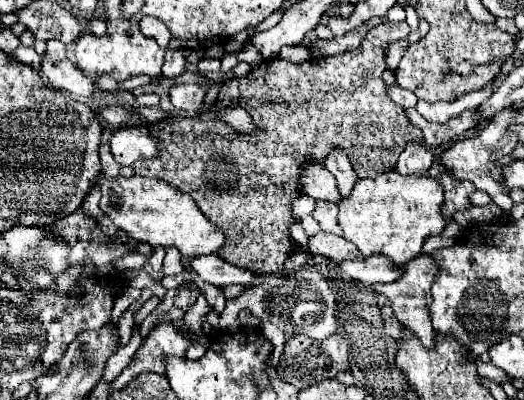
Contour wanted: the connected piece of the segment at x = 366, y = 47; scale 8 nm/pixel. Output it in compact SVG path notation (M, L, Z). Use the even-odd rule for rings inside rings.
M386 21L374 27L354 51L332 57L314 57L300 65L278 57L262 61L246 77L226 81L214 109L208 113L198 113L190 119L170 117L150 123L148 131L150 137L158 141L160 153L154 159L134 163L132 167L142 177L164 179L168 185L186 191L196 201L202 213L226 233L226 245L218 251L218 257L258 275L276 273L277 276L294 277L297 271L285 269L284 261L294 249L294 239L290 235L290 225L296 223L296 217L292 215L292 199L302 195L302 165L306 161L318 161L324 165L328 153L338 147L346 151L348 159L352 159L352 167L354 171L360 171L360 179L374 179L396 167L396 159L408 143L424 143L422 131L416 125L410 125L406 111L392 101L386 101L386 85L382 81L382 73L386 71L384 49L390 41L406 39L408 35L410 27L406 21ZM228 107L246 109L256 125L254 131L240 133L220 121L220 111Z

